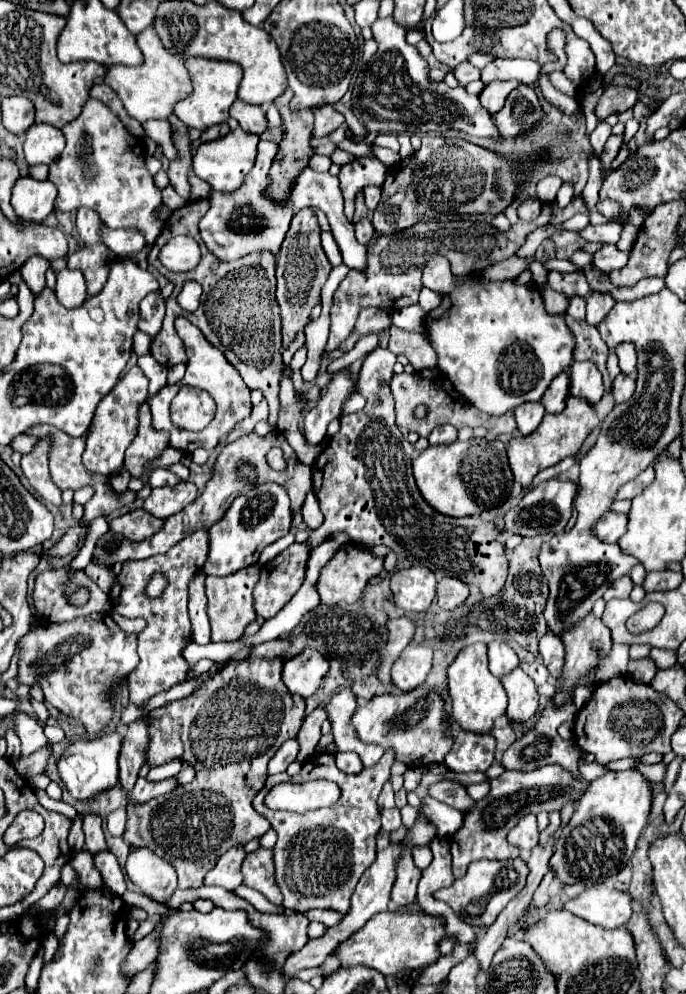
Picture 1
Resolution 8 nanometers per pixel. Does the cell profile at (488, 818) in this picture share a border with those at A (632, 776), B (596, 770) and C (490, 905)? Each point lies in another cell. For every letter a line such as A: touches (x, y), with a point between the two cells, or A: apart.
A: touches (584, 793)
B: touches (583, 778)
C: touches (482, 859)

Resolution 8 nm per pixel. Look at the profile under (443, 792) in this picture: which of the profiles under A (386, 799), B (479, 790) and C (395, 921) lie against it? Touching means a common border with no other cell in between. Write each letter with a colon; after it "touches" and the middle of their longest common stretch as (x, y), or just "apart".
A: apart
B: touches (469, 794)
C: apart

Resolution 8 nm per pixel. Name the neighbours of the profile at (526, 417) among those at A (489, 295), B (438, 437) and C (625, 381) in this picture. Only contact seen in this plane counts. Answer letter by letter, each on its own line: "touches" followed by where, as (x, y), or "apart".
A: touches (526, 401)
B: apart
C: apart

